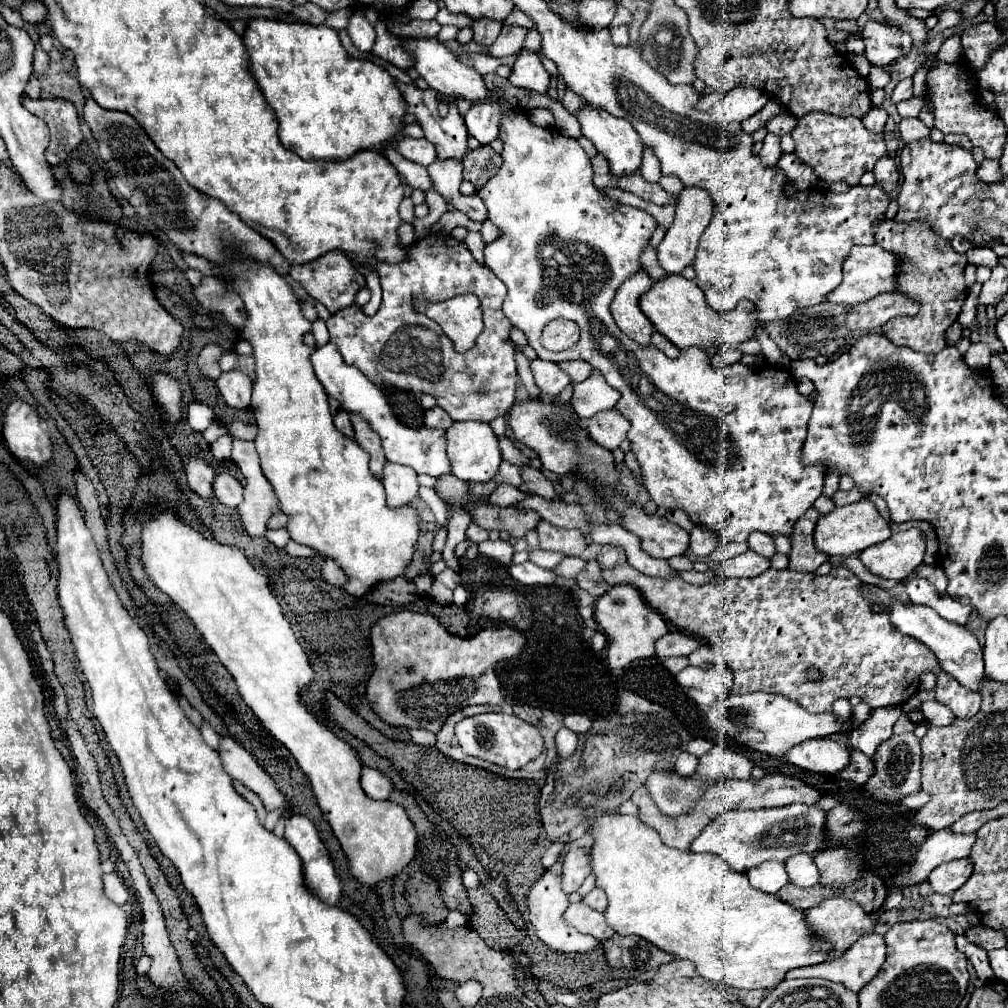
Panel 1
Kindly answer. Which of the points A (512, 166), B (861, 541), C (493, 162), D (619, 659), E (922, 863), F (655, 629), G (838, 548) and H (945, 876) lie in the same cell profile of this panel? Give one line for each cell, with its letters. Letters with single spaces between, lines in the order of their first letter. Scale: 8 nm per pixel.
A
B G
C
D F
E
H

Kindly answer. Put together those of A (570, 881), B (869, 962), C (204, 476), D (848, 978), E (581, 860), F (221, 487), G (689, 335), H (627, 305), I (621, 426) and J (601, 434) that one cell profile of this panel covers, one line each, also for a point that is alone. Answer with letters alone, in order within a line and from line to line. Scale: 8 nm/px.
A E
B D
C
F
G
H
I J

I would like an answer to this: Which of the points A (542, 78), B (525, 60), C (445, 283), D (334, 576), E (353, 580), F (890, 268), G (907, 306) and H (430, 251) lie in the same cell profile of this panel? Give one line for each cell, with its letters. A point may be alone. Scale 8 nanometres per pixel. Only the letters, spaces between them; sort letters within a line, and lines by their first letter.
A B
C H
D
E
F
G

